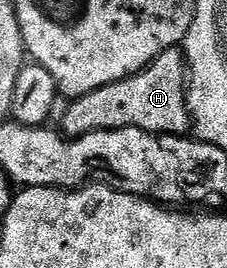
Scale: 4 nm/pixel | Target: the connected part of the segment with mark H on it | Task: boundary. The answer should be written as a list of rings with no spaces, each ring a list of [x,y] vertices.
[[[169,48],[135,76],[112,82],[112,86],[100,86],[100,90],[92,90],[92,94],[71,99],[62,116],[61,135],[73,138],[100,130],[139,128],[153,132],[159,138],[182,136],[192,128],[190,107],[186,105],[187,87],[188,69],[183,49]]]

